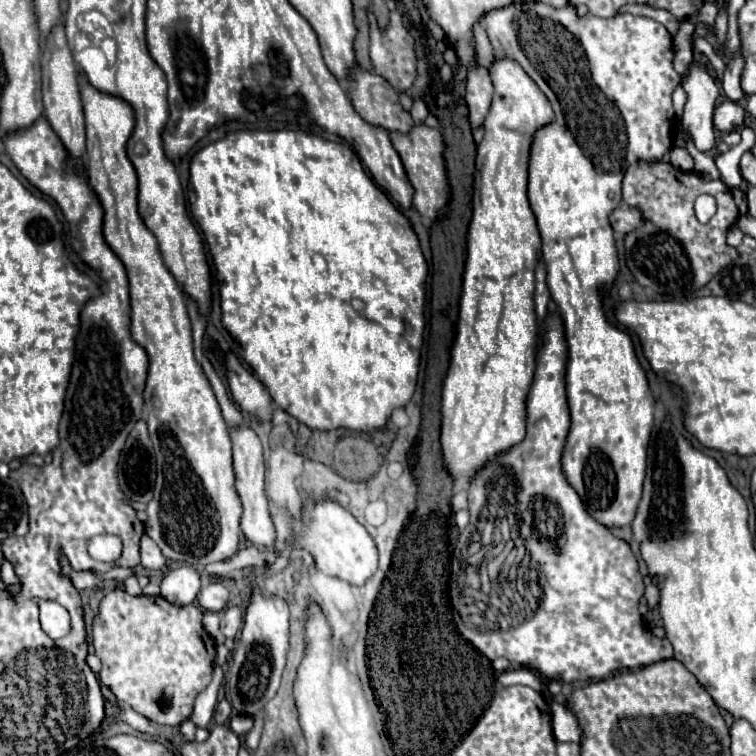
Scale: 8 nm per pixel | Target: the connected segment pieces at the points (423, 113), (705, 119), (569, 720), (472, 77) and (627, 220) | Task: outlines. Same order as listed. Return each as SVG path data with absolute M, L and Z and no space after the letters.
M417 100L415 104L413 104L413 108L411 108L411 116L413 116L413 120L415 120L415 124L419 126L419 124L423 124L425 122L425 118L427 118L427 106L425 106L425 102L423 100Z
M691 64L689 74L683 78L687 104L683 110L683 132L693 140L699 152L715 148L713 110L719 96L719 84L703 64Z
M559 702L551 704L551 716L553 716L553 734L559 742L579 742L579 724L575 724L575 716L567 712L567 708Z
M481 66L471 68L467 78L465 102L469 108L469 124L473 130L483 124L491 106L491 96L493 96L493 84L489 80L489 72Z
M625 206L615 208L611 212L609 220L611 220L613 230L619 234L629 234L629 232L643 226L643 214L639 208L625 208Z

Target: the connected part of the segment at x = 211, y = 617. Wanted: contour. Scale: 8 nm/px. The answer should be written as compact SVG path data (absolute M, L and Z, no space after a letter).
M203 612L203 628L219 642L219 640L223 640L223 636L221 636L221 632L219 632L219 614L215 614L215 612Z

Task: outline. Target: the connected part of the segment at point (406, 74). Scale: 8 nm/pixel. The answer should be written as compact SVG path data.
M369 12L369 22L371 22L371 48L369 48L369 54L371 54L371 62L375 66L375 74L385 78L397 92L405 92L417 76L417 70L415 70L415 62L417 62L417 58L415 58L415 40L411 38L409 30L405 28L403 18L401 18L399 12L391 12L391 22L389 22L387 30L377 28L377 20L375 20L373 12Z

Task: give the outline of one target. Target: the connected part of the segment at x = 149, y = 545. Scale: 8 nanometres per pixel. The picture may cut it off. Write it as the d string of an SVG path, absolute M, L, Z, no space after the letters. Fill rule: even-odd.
M145 534L141 540L141 564L145 570L161 570L167 558L161 554L161 548Z

